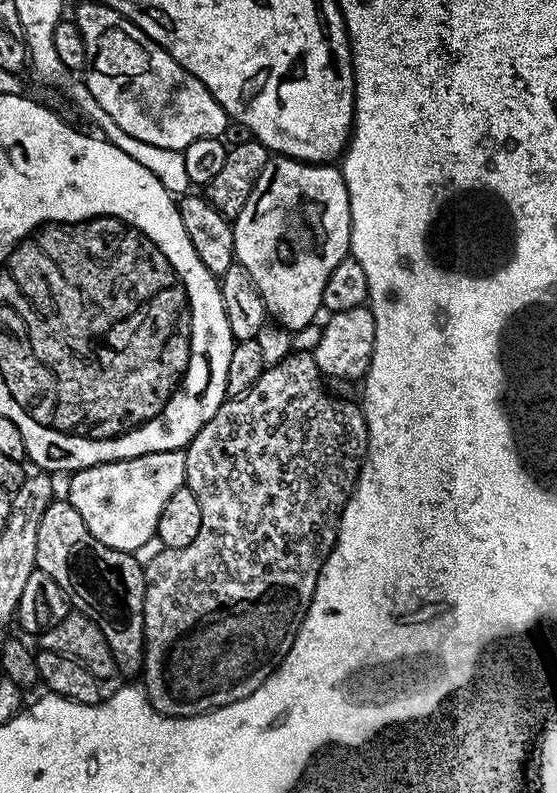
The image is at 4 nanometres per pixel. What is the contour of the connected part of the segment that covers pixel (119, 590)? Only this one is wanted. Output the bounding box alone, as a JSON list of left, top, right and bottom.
[36,498,145,676]

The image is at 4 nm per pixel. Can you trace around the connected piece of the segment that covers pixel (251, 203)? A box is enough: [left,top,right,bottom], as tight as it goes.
[232,155,352,334]

